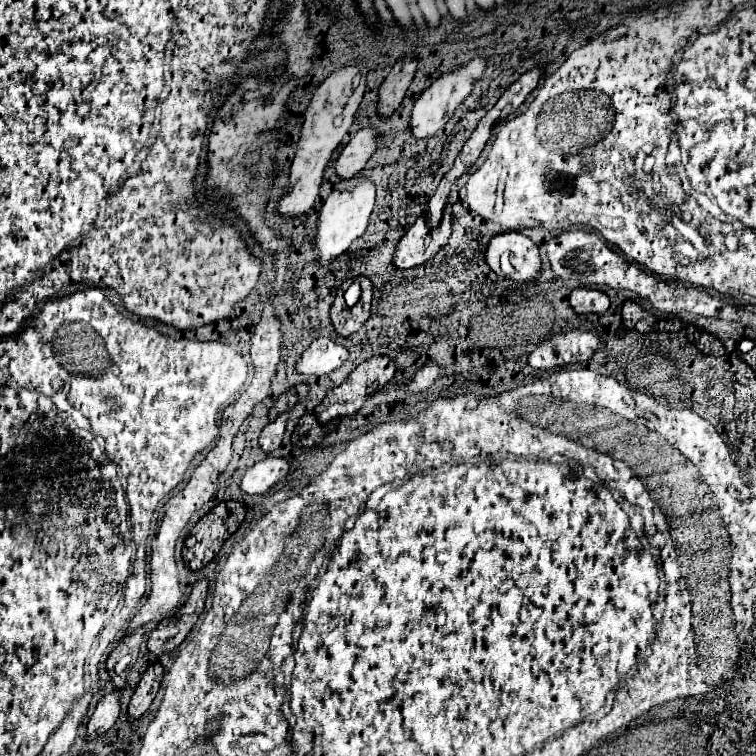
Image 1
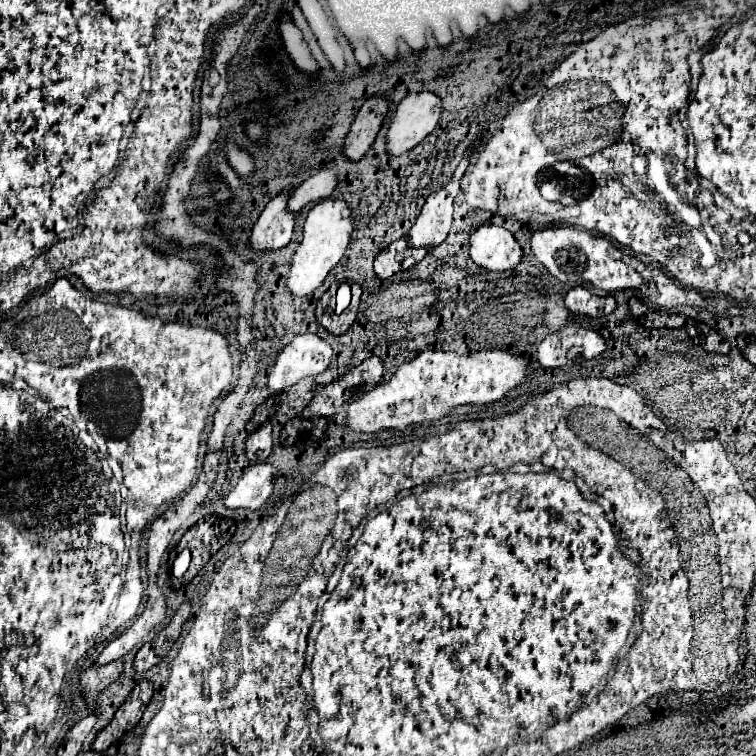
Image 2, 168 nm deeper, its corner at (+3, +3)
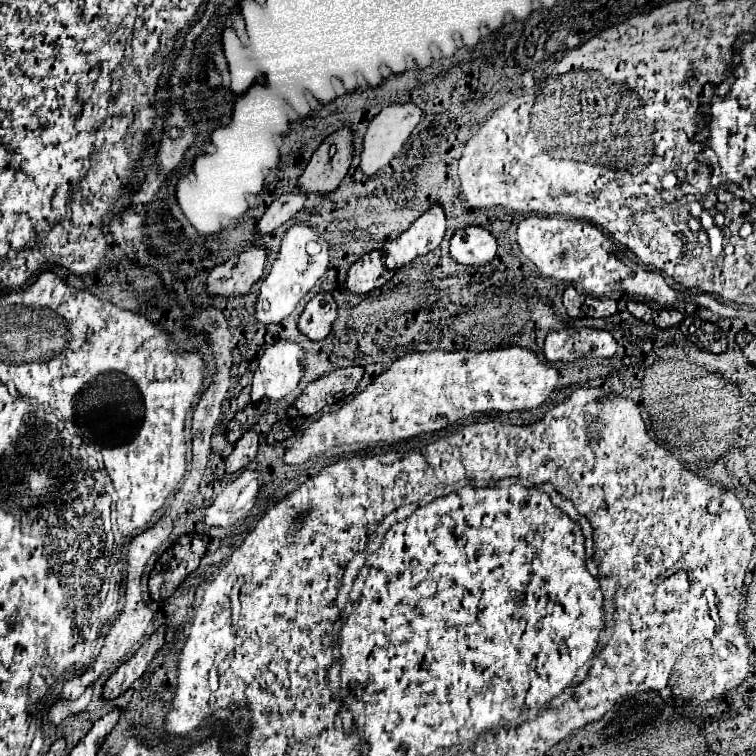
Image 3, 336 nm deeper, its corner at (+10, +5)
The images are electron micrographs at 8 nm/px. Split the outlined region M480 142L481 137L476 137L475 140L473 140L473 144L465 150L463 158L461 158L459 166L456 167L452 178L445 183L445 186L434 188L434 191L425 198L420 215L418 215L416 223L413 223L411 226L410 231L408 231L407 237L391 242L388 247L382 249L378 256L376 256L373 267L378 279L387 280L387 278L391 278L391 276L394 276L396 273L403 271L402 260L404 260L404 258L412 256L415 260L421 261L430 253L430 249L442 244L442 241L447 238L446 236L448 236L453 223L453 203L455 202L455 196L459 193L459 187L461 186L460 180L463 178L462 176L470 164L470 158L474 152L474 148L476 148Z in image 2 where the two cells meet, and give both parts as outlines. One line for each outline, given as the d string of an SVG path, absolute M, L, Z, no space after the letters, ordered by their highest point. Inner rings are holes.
M476 137L473 144L465 150L459 166L456 167L452 178L445 186L436 187L425 198L420 215L416 223L408 231L409 245L416 248L432 249L446 239L453 223L453 206L455 196L459 193L460 180L463 178L474 148L481 142L481 137Z
M407 237L391 242L388 247L382 249L374 259L374 271L378 279L387 280L396 273L403 271L402 260L412 256L421 261L430 253L430 249L416 248L408 243Z

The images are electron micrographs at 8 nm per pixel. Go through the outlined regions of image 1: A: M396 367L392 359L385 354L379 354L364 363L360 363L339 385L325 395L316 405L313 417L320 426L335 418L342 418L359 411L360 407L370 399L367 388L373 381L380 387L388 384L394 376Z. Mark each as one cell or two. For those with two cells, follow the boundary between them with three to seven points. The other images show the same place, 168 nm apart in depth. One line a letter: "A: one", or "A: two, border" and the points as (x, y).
A: one

